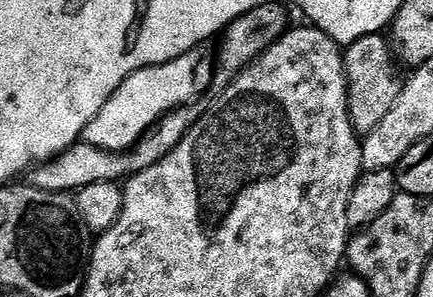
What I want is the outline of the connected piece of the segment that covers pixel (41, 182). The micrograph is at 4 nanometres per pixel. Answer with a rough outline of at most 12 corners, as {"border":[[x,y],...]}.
{"border":[[197,105],[163,116],[129,152],[84,140],[33,167],[32,184],[69,194],[160,164],[198,123]]}

